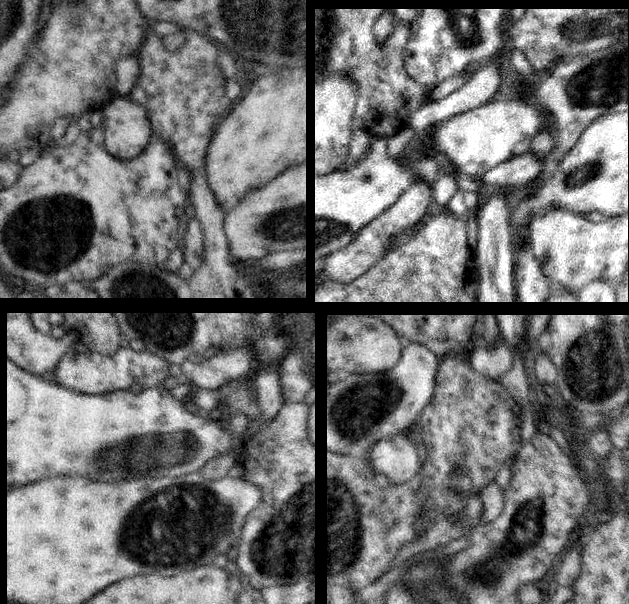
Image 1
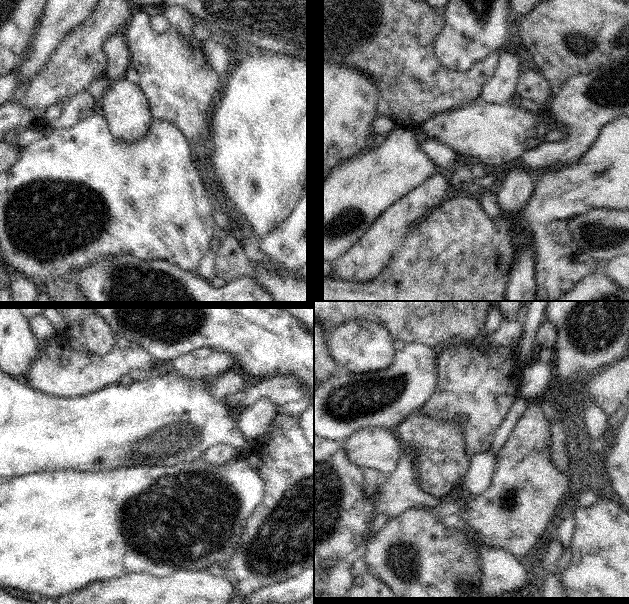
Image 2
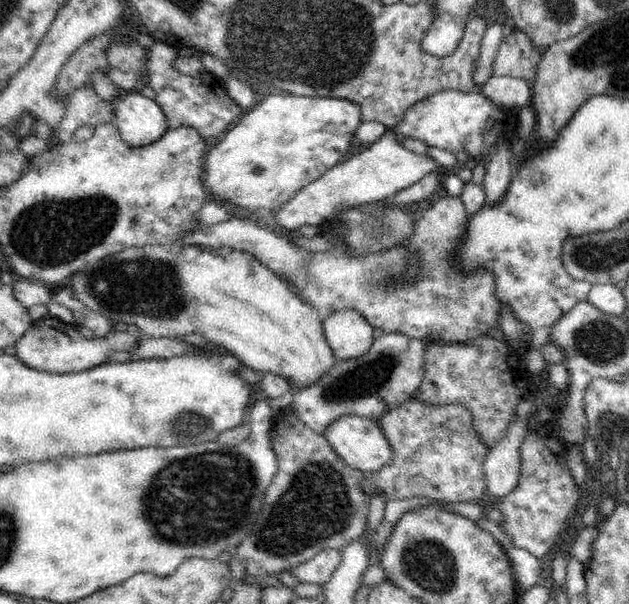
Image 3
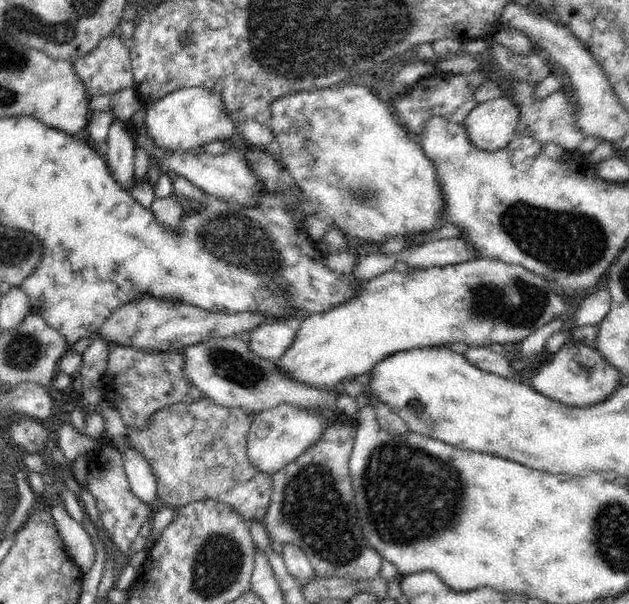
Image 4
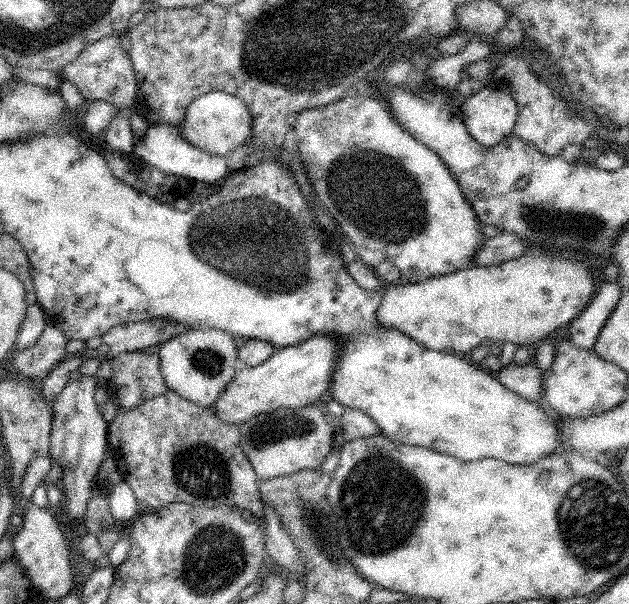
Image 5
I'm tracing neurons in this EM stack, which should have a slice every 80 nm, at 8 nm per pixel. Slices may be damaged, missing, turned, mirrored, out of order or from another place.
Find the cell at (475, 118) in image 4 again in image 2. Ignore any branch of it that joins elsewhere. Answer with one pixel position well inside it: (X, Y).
(124, 104)

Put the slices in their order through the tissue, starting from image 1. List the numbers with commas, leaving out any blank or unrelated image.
1, 2, 3, 4, 5

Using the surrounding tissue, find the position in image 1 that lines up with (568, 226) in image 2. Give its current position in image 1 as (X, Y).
(535, 247)

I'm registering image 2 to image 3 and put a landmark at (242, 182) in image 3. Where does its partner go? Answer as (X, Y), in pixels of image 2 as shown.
(244, 206)

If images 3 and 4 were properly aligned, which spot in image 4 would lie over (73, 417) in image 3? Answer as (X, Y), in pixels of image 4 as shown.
(554, 438)

